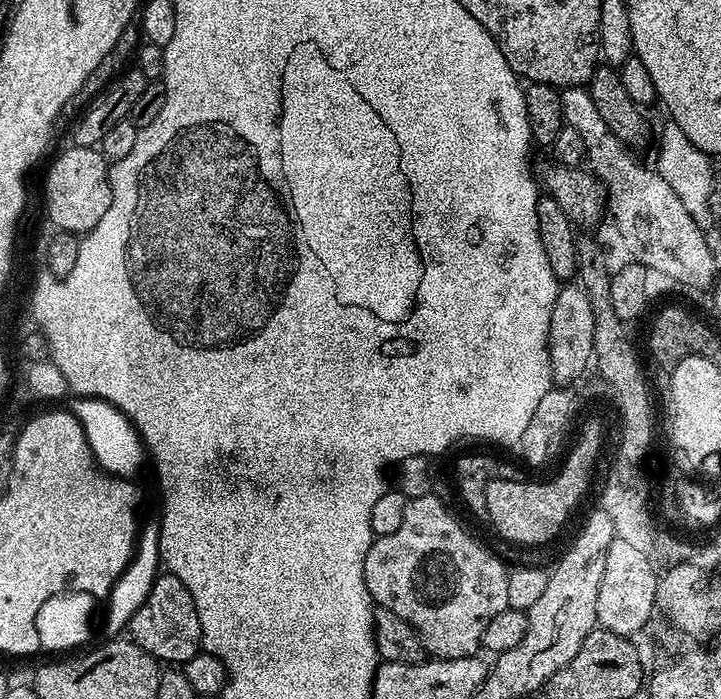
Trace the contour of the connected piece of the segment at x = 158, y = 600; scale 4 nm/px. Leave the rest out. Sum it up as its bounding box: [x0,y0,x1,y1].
[127,574,202,666]

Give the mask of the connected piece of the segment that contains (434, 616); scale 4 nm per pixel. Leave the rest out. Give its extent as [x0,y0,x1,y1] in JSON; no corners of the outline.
[364,494,509,660]

